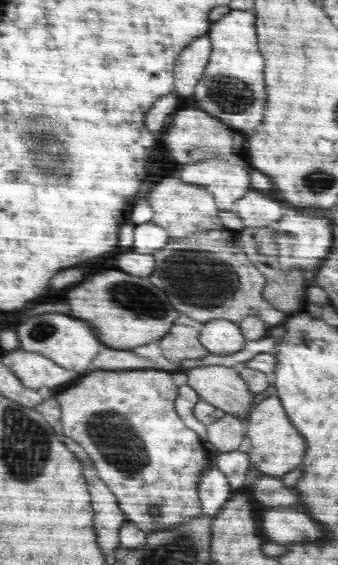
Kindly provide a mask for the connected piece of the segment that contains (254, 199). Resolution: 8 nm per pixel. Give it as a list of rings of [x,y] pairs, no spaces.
[[[251,189],[250,192],[246,192],[246,196],[238,199],[236,206],[231,209],[232,212],[242,218],[243,228],[264,228],[264,226],[270,226],[270,224],[278,222],[284,216],[284,206],[278,204],[278,200],[270,198],[268,194],[258,194],[258,192],[262,191]]]

